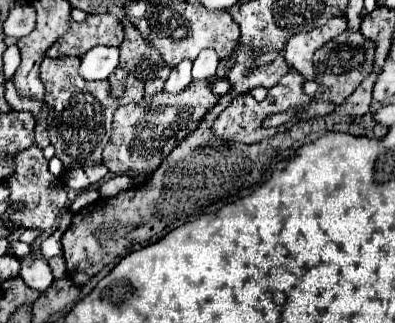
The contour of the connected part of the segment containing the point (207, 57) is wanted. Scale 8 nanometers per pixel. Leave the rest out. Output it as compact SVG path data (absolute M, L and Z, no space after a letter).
M204 50L196 60L192 68L192 78L194 80L210 80L216 76L218 70L218 54L214 50Z

